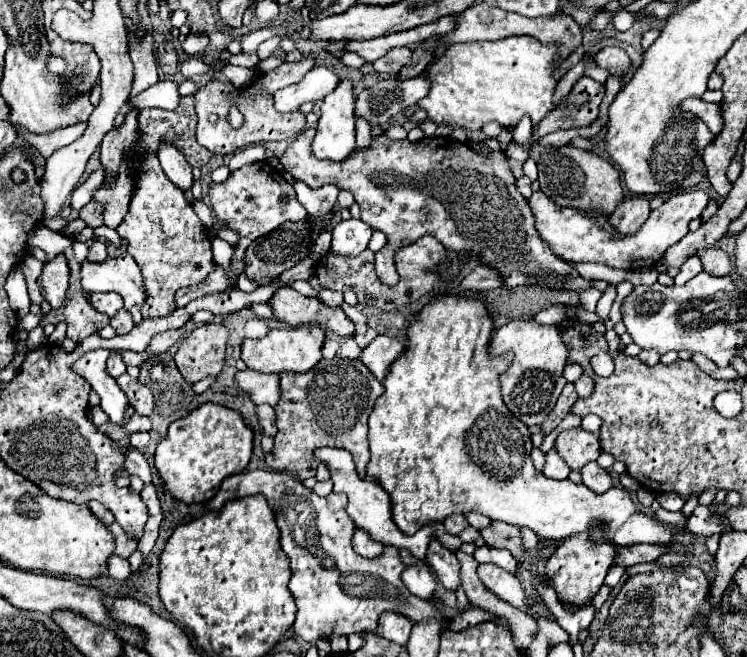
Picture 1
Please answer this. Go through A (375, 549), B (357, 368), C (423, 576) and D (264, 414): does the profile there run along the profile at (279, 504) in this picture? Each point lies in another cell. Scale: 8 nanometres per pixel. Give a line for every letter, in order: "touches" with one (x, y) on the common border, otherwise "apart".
A: touches (361, 554)
B: touches (287, 473)
C: touches (410, 590)
D: apart

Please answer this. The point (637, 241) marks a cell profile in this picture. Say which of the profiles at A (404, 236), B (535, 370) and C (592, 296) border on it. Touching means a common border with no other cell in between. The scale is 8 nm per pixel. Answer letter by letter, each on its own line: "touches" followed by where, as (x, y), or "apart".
A: touches (545, 240)
B: apart
C: apart

